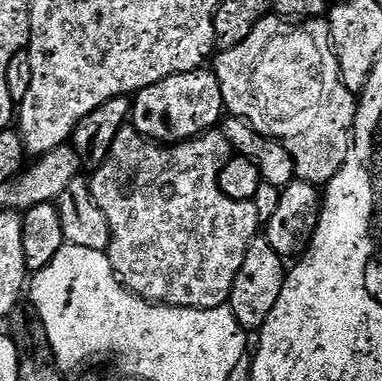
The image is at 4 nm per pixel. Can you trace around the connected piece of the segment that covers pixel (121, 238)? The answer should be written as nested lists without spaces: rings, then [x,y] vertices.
[[[129,124],[121,129],[119,136],[115,136],[115,144],[111,144],[105,163],[92,171],[93,182],[88,183],[88,188],[93,194],[93,202],[99,204],[103,216],[107,216],[109,227],[113,233],[113,240],[109,243],[107,251],[109,262],[116,270],[118,278],[129,287],[132,294],[138,294],[146,302],[156,302],[163,306],[182,306],[188,310],[210,310],[228,303],[235,284],[235,276],[239,276],[239,268],[243,268],[243,256],[247,256],[247,248],[253,239],[258,237],[259,227],[262,225],[261,217],[257,214],[253,201],[236,202],[223,196],[223,192],[219,188],[219,176],[225,165],[234,157],[235,151],[232,144],[227,140],[227,136],[217,128],[202,134],[200,138],[193,138],[189,142],[174,142],[172,144],[162,144],[151,138],[144,138]]]

